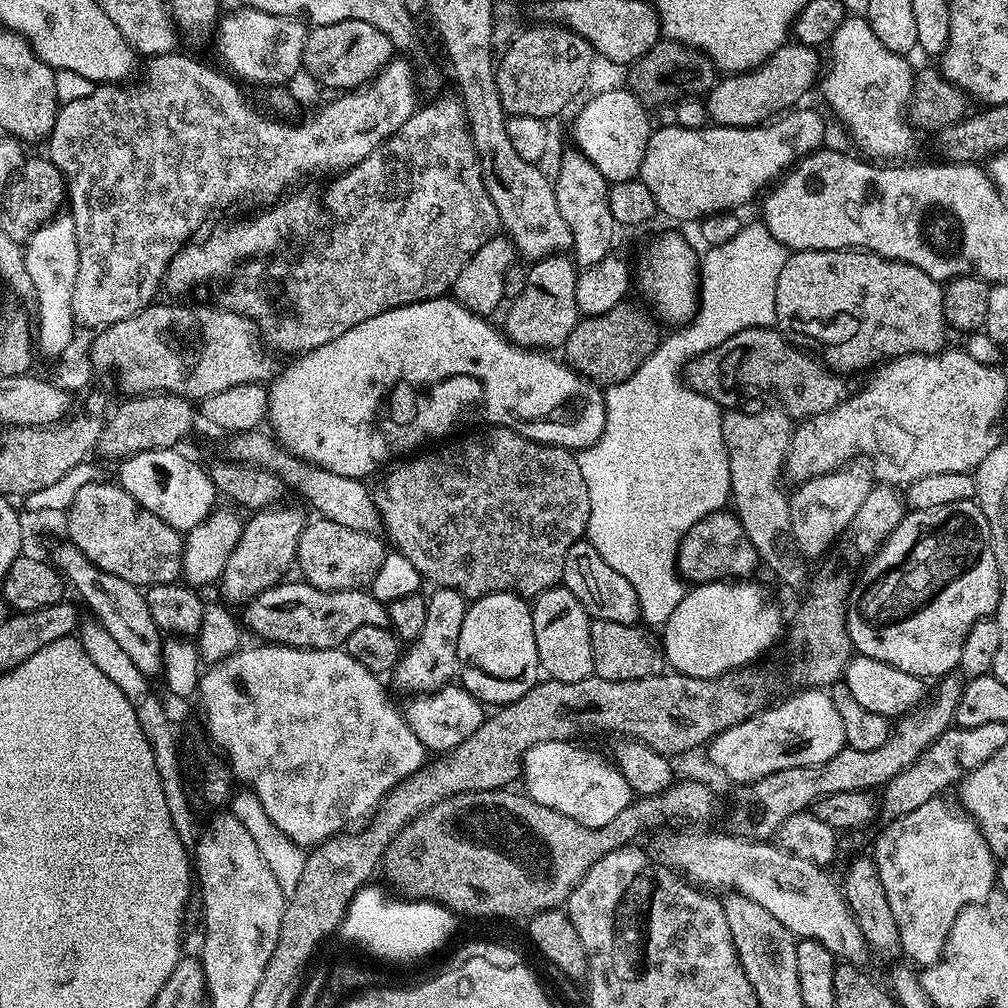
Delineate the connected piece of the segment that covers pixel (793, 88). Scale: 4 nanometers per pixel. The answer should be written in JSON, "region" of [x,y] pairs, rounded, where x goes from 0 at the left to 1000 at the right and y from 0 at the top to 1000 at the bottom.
{"region":[[[780,42],[760,63],[745,71],[721,74],[701,92],[699,112],[711,126],[743,127],[789,106],[809,86],[815,69],[814,53],[793,42]]]}

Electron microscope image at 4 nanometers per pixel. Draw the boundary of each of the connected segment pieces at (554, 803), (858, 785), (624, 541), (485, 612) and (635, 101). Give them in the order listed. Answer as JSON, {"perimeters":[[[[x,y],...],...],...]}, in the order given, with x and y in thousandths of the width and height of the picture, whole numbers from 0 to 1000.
{"perimeters":[[[[547,734],[522,744],[518,755],[519,785],[530,796],[562,808],[562,812],[569,812],[577,819],[596,821],[609,815],[628,797],[629,787],[610,757],[571,740],[563,734]]],[[[941,669],[930,679],[933,680],[926,690],[924,688],[916,698],[888,715],[883,732],[871,740],[871,744],[847,744],[838,740],[833,746],[824,747],[813,758],[772,764],[760,768],[760,772],[752,772],[744,778],[731,781],[730,799],[722,810],[721,824],[739,833],[762,835],[769,830],[780,812],[803,805],[812,792],[835,788],[835,784],[876,783],[878,778],[895,768],[895,764],[902,762],[937,725],[945,721],[957,676],[951,670]]],[[[750,220],[750,222],[739,221],[732,228],[732,232],[728,236],[724,236],[724,240],[720,240],[716,244],[702,246],[699,251],[697,251],[694,260],[694,301],[690,310],[687,313],[687,316],[682,321],[664,328],[667,330],[664,333],[662,330],[656,336],[655,342],[649,347],[649,351],[645,351],[645,355],[641,355],[641,359],[637,359],[637,363],[633,363],[633,367],[629,371],[625,371],[625,375],[621,375],[616,381],[606,382],[600,388],[601,423],[597,427],[597,433],[593,438],[589,438],[589,442],[576,444],[570,449],[573,462],[577,466],[577,474],[581,478],[581,486],[585,490],[585,514],[583,515],[581,534],[587,539],[589,546],[593,546],[593,550],[597,550],[597,554],[601,554],[601,558],[605,558],[605,562],[609,562],[609,565],[613,565],[613,569],[617,569],[617,573],[621,573],[621,577],[625,577],[625,581],[629,581],[635,598],[635,615],[643,621],[657,621],[661,618],[665,613],[665,609],[669,609],[669,601],[673,601],[673,597],[677,597],[679,592],[681,579],[671,565],[671,551],[675,545],[677,534],[683,529],[685,522],[688,522],[696,514],[700,514],[709,508],[719,507],[723,503],[726,494],[724,458],[716,435],[718,409],[714,402],[709,401],[707,397],[683,384],[677,376],[679,363],[689,353],[695,353],[700,347],[720,339],[720,335],[732,331],[732,327],[761,325],[770,321],[772,272],[776,272],[776,264],[780,264],[784,253],[783,247],[779,246],[776,240],[772,240],[772,236],[768,236],[768,232],[764,232],[764,228],[756,220]]],[[[508,587],[467,596],[454,629],[454,675],[459,683],[481,700],[499,700],[518,692],[537,671],[527,598]]],[[[621,87],[601,89],[587,96],[573,111],[567,133],[570,146],[585,157],[604,182],[630,178],[649,130],[642,106]]]]}

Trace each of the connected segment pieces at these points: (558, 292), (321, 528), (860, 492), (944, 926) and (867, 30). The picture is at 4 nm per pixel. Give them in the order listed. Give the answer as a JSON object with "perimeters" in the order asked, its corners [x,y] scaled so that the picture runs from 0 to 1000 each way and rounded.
{"perimeters":[[[[553,252],[531,259],[524,266],[522,288],[510,295],[503,303],[504,311],[503,306],[499,311],[498,328],[515,345],[552,347],[560,342],[562,335],[565,335],[565,327],[569,327],[571,320],[577,316],[573,308],[573,262],[570,260],[566,253]]],[[[320,514],[303,519],[300,534],[296,534],[293,559],[298,560],[301,574],[315,585],[361,585],[368,580],[371,569],[379,563],[383,540],[376,531],[359,526],[347,526],[347,522],[335,522]]],[[[850,454],[831,466],[791,479],[787,483],[790,485],[785,485],[782,494],[784,522],[788,526],[790,541],[799,553],[813,552],[824,540],[826,543],[847,510],[851,510],[851,502],[855,502],[859,490],[863,490],[866,479],[866,465],[856,455]]],[[[930,792],[919,796],[919,800],[911,800],[911,804],[898,806],[890,813],[880,814],[869,833],[869,842],[863,845],[869,854],[871,872],[879,883],[879,895],[883,895],[887,915],[891,915],[892,943],[898,944],[906,952],[906,957],[928,956],[937,945],[946,911],[950,911],[959,897],[975,897],[985,888],[990,877],[989,850],[984,848],[978,831],[974,831],[968,814],[957,807],[955,801],[945,798]]],[[[838,15],[835,26],[831,26],[827,38],[823,41],[824,48],[825,61],[822,63],[820,61],[819,70],[812,83],[812,90],[817,94],[822,109],[841,126],[846,141],[858,151],[854,151],[858,156],[868,157],[873,161],[896,160],[893,158],[903,154],[909,147],[910,132],[903,122],[905,86],[909,83],[907,67],[900,63],[902,61],[898,57],[879,50],[879,46],[871,42],[871,34],[867,34],[856,15]]]]}

